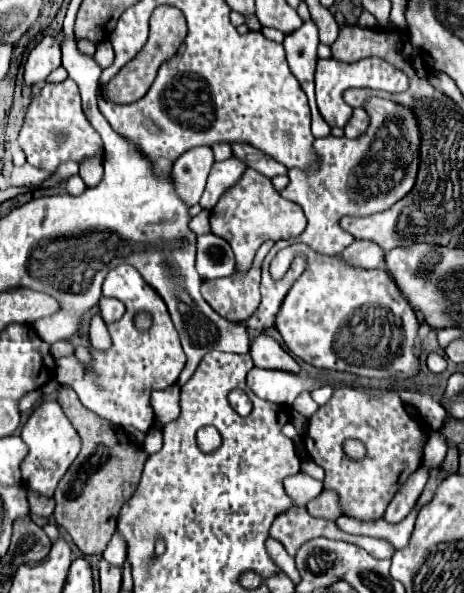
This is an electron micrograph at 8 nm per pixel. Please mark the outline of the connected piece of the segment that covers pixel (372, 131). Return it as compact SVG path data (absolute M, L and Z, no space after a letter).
M382 98L368 100L366 112L370 114L370 128L364 136L356 140L336 138L336 136L316 138L312 144L318 156L316 166L310 170L300 170L300 168L288 170L290 184L280 192L282 198L296 202L308 218L306 230L298 238L294 238L294 242L304 242L318 254L340 254L346 246L354 242L354 236L340 228L342 216L364 216L364 214L376 214L388 210L394 202L398 202L412 190L412 184L416 180L418 142L420 142L416 118L412 118L412 114L406 108L400 108L398 104L392 104L390 100L382 100Z

